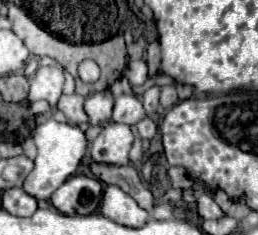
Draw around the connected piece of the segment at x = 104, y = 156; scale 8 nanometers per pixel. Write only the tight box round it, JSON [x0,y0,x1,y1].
[90,122,134,166]

